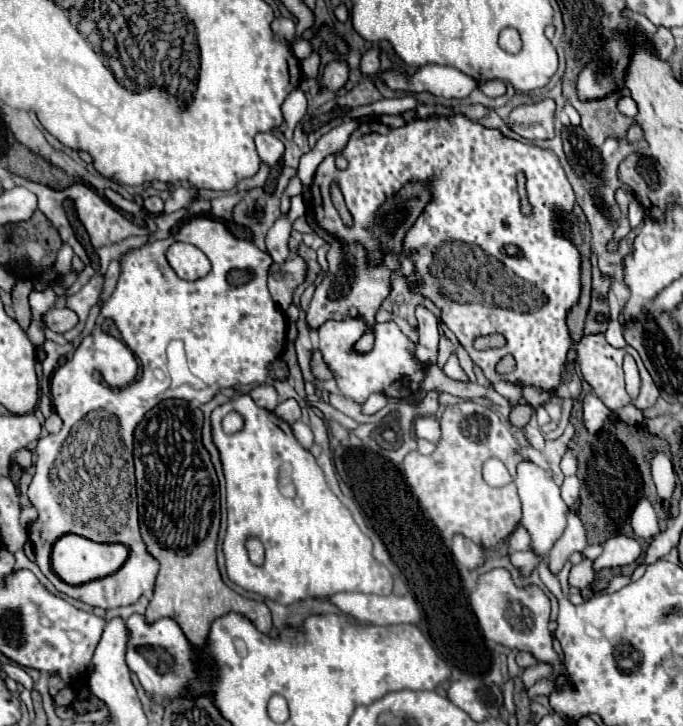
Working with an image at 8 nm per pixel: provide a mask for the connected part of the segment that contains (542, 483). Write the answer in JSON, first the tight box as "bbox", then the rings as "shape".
{"bbox":[511,460,569,574],"shape":[[[523,460],[517,466],[517,478],[515,484],[519,488],[519,498],[523,504],[523,526],[529,530],[531,540],[533,540],[533,552],[513,552],[511,554],[511,562],[513,566],[521,568],[523,574],[529,574],[539,558],[547,558],[549,548],[553,546],[553,540],[557,540],[557,536],[561,536],[561,532],[565,530],[565,516],[569,512],[567,504],[563,502],[561,494],[559,494],[559,484],[553,480],[553,476],[549,476],[541,466],[533,464],[531,460]]]}

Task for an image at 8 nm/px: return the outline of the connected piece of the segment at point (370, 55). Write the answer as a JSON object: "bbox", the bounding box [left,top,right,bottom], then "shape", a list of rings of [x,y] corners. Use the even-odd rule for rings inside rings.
{"bbox":[361,48,379,76],"shape":[[[371,48],[361,58],[361,72],[375,76],[379,72],[379,48]]]}

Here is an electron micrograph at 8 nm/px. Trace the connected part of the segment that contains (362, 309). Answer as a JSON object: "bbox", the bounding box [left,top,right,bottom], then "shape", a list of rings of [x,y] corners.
{"bbox":[307,240,401,352],"shape":[[[335,240],[331,244],[331,250],[327,254],[327,260],[329,260],[329,270],[323,278],[323,282],[315,288],[315,296],[309,304],[309,310],[307,310],[307,326],[317,330],[321,328],[327,320],[349,320],[349,318],[361,318],[365,320],[365,324],[369,326],[369,330],[355,342],[355,348],[359,352],[371,352],[373,348],[373,320],[375,320],[375,314],[381,306],[381,302],[387,298],[389,294],[389,276],[393,272],[397,272],[401,268],[399,260],[391,254],[387,254],[383,258],[383,264],[377,266],[377,268],[369,268],[367,262],[365,262],[365,250],[359,246],[359,244],[351,244],[351,246],[345,246],[341,250],[339,242]]]}

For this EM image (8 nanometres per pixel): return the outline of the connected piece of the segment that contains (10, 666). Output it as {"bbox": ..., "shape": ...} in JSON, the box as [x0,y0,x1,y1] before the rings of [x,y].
{"bbox":[3,662,33,690],"shape":[[[7,662],[7,664],[3,664],[3,670],[5,670],[5,674],[7,674],[9,678],[13,678],[13,680],[19,682],[19,684],[23,684],[27,690],[33,690],[33,680],[31,680],[31,676],[29,676],[19,664]]]}

